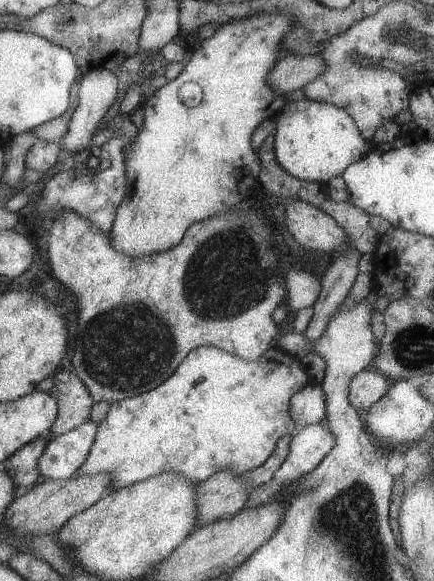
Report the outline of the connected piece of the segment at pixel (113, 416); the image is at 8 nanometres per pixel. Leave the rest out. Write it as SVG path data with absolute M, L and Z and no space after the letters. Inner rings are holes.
M273 344L260 358L251 361L239 359L212 345L194 347L178 364L174 374L154 390L108 404L105 418L97 423L88 454L72 477L107 473L110 478L108 491L115 491L169 470L195 486L218 471L228 470L235 475L248 473L270 456L281 436L293 433L295 424L289 415L289 400L299 391L299 386L308 382L299 362Z

